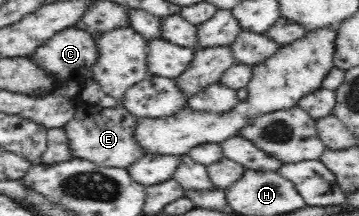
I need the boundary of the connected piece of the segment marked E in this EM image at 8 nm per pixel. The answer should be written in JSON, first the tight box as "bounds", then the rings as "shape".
{"bounds":[63,106,144,169],"shape":[[[93,106],[88,116],[75,114],[75,118],[72,118],[63,129],[68,135],[72,158],[88,160],[102,167],[126,169],[144,156],[144,151],[134,139],[134,129],[138,122],[139,119],[123,106],[116,108]]]}

